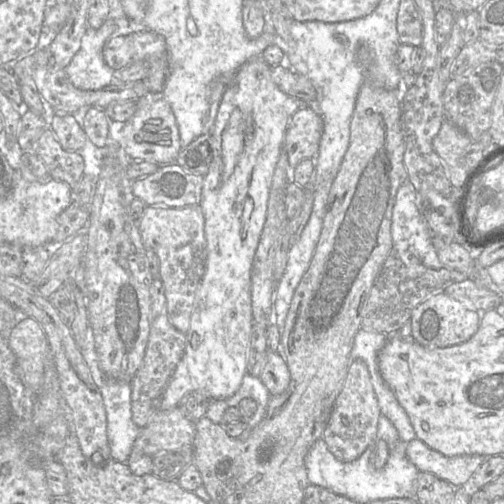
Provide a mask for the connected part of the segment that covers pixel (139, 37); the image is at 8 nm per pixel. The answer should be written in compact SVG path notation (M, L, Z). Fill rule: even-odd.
M144 29L127 35L111 36L104 44L102 56L112 70L145 61L148 74L143 79L148 92L161 94L169 75L168 50L164 39Z

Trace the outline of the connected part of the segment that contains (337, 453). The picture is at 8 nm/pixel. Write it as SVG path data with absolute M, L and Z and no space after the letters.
M354 359L349 365L342 390L337 396L322 434L329 451L340 461L357 459L377 440L378 419L381 411L365 362Z

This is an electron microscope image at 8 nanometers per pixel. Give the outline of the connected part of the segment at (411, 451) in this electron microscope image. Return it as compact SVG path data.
M418 438L406 443L405 454L418 471L434 474L454 487L470 482L474 472L487 458L482 455L447 457Z

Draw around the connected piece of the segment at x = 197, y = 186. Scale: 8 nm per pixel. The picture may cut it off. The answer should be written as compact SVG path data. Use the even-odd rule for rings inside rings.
M175 162L160 165L157 170L132 184L135 197L146 205L163 203L168 207L181 208L199 204L204 176L185 172Z

